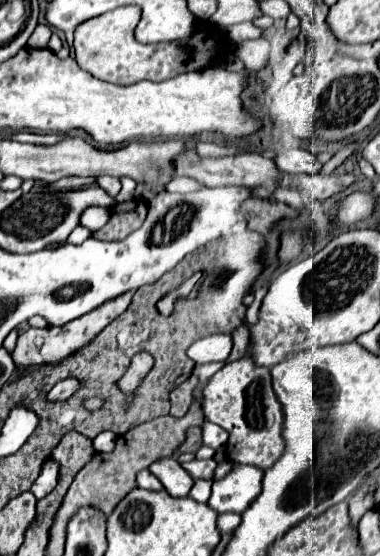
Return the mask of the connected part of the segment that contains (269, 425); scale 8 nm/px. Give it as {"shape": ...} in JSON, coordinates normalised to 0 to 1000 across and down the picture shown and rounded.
{"shape":[[[632,644],[589,655],[537,698],[537,748],[547,759],[584,766],[605,788],[595,820],[621,835],[658,835],[684,845],[716,838],[747,813],[742,788],[742,727],[716,698],[711,662],[674,658],[663,644]]]}

